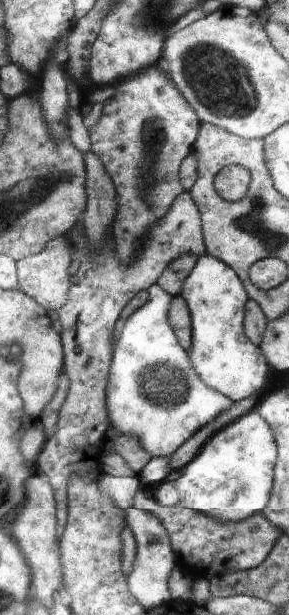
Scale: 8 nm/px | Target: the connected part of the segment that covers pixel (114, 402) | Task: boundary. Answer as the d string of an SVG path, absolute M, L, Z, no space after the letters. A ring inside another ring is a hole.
M159 284L151 285L148 292L149 301L127 319L117 345L114 345L104 393L106 413L108 420L111 421L110 425L113 425L121 434L137 437L141 447L151 455L151 458L168 457L175 453L187 439L191 439L195 431L203 429L209 421L215 421L219 413L225 413L227 409L231 409L234 400L203 385L199 374L195 373L189 361L189 355L185 349L181 348L167 319L167 311L173 296L165 293Z

